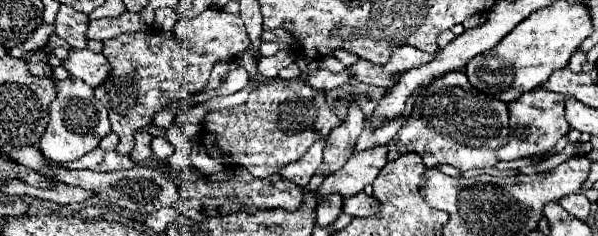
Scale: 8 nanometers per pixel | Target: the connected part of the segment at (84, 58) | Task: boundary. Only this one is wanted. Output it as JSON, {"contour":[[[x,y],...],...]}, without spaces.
{"contour":[[[71,50],[69,58],[63,62],[63,66],[89,86],[101,86],[109,72],[111,64],[105,60],[103,54],[95,54],[91,50]]]}

